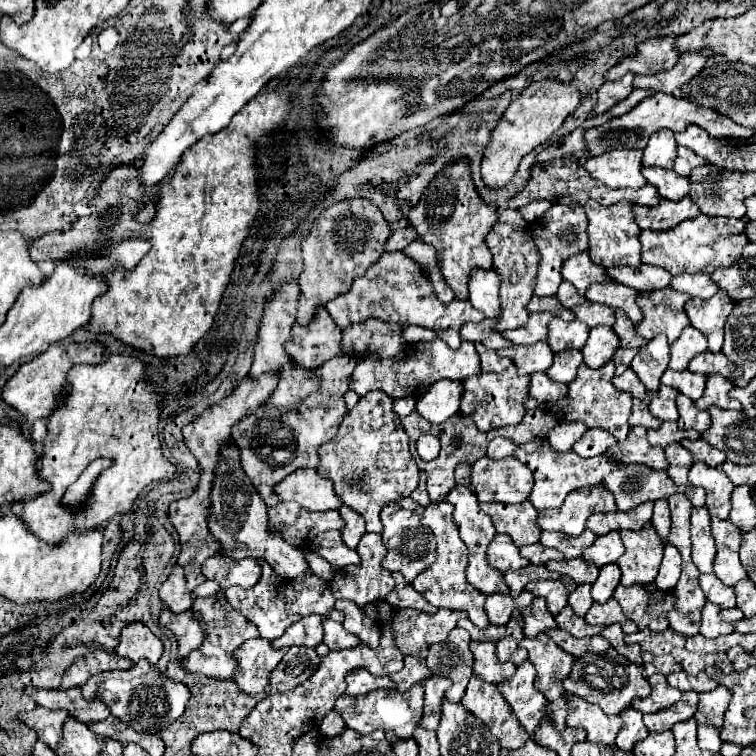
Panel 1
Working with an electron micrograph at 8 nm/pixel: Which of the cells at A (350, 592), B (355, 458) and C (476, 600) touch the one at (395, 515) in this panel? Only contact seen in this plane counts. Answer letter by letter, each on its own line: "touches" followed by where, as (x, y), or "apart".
A: touches (384, 555)
B: touches (384, 506)
C: touches (435, 544)

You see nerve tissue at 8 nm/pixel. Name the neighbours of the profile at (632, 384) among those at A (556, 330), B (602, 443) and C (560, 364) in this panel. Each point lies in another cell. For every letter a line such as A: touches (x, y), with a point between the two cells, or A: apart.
A: apart
B: apart
C: apart

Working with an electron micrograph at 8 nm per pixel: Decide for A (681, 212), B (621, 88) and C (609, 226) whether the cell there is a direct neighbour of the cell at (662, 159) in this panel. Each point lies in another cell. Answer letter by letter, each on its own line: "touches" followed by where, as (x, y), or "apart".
A: apart
B: apart
C: apart

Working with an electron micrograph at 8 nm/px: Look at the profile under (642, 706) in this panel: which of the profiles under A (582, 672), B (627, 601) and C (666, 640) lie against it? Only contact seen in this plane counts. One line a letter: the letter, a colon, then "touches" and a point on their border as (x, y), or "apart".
A: touches (645, 696)
B: apart
C: apart

